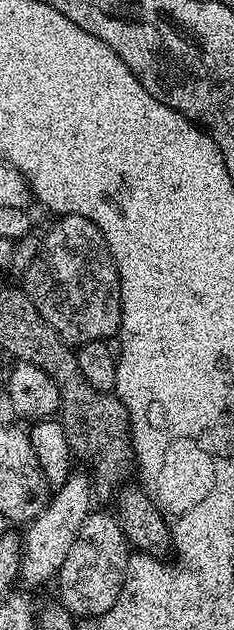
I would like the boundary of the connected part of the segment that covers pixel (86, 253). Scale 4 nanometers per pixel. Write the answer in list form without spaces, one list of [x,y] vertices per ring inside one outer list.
[[[74,213],[61,215],[44,234],[41,249],[23,276],[25,294],[35,303],[39,315],[53,328],[70,347],[80,347],[92,341],[108,342],[121,331],[121,280],[117,264],[113,262],[107,239],[91,219]]]

